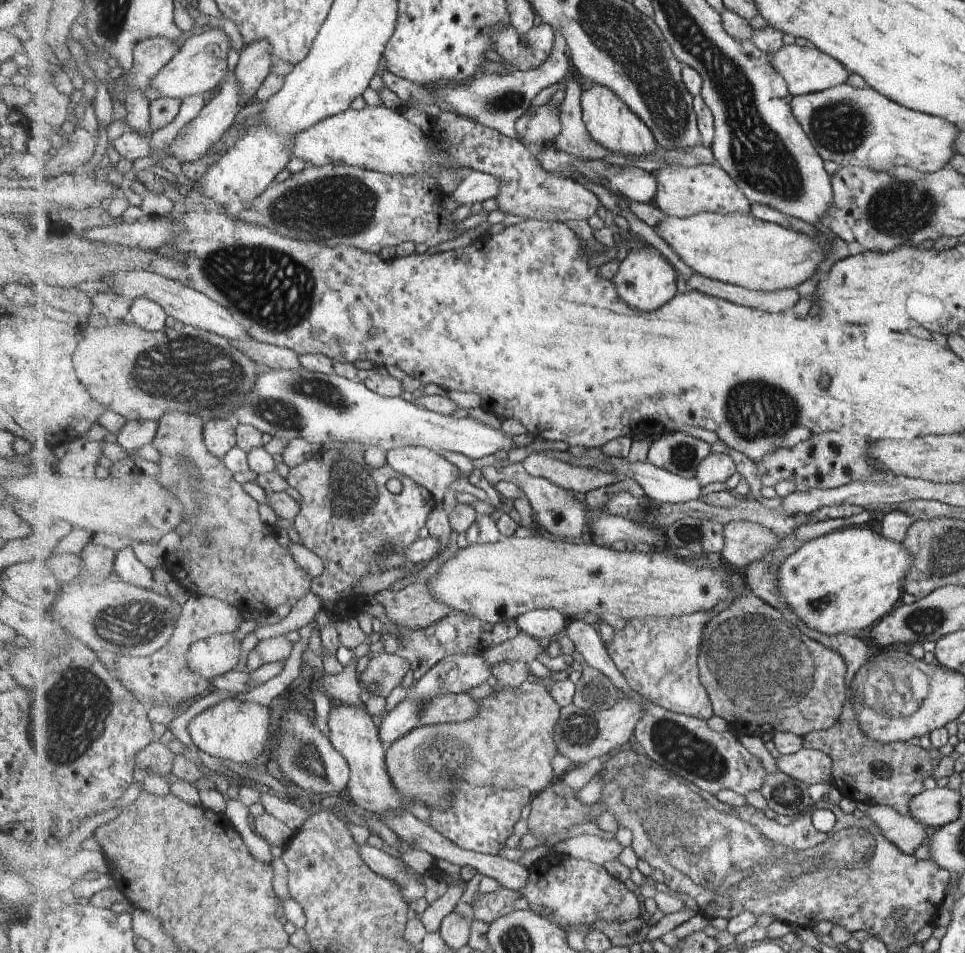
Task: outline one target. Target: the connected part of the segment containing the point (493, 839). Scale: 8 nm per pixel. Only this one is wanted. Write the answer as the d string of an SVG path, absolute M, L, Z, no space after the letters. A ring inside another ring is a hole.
M463 782L452 795L452 805L445 811L431 811L429 824L463 850L486 852L497 855L503 850L507 838L515 834L515 825L521 820L525 806L532 802L535 794L525 787L501 789L498 787L476 787Z

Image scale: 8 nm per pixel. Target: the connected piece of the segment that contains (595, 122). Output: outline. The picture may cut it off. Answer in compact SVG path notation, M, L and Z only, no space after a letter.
M601 84L585 85L582 108L585 126L597 144L625 157L641 158L655 154L658 144L651 128L611 88Z

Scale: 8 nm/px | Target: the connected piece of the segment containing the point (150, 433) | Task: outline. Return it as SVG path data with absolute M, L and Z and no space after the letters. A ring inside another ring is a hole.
M128 419L118 430L117 441L127 452L134 452L155 440L157 421Z

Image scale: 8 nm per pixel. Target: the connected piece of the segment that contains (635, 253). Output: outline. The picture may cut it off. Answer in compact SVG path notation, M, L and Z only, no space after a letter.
M645 245L631 250L622 260L619 272L613 278L617 292L621 294L623 300L627 300L631 306L639 310L659 310L665 306L669 300L677 296L677 272L669 264L667 258L655 248L655 246Z

